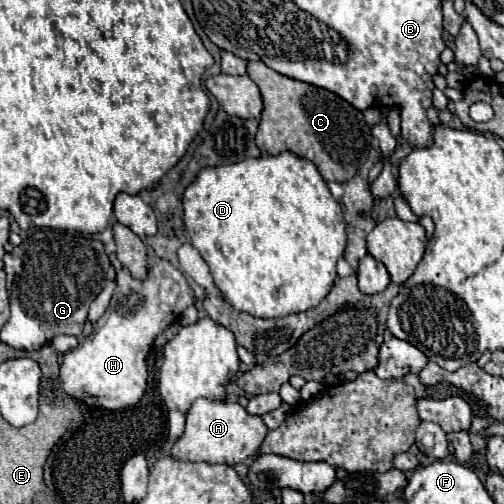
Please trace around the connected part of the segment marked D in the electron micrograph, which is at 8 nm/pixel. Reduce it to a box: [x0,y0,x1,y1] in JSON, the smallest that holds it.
[183,152,347,318]

